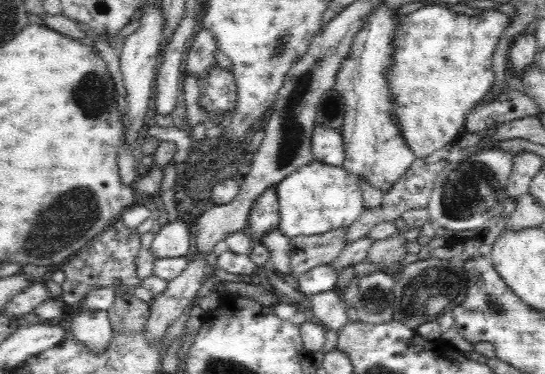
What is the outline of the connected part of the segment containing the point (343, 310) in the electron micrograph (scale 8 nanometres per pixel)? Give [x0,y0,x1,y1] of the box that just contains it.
[306,291,347,331]

